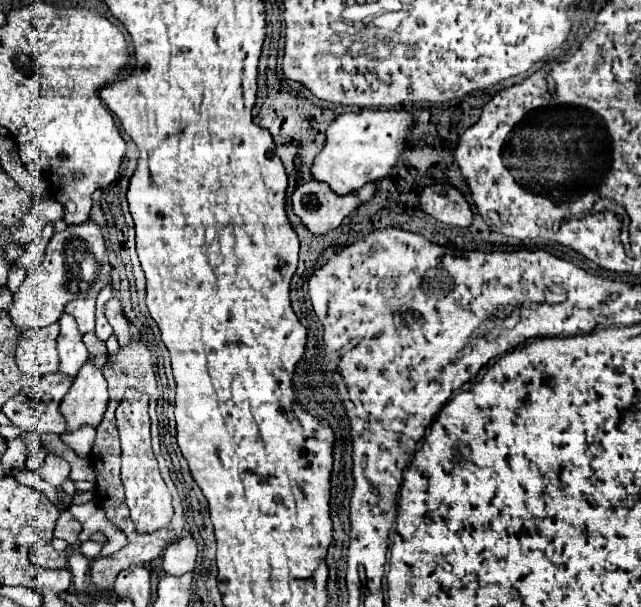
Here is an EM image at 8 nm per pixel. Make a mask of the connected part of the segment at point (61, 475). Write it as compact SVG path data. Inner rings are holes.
M48 455L42 469L42 479L54 487L60 487L64 481L70 479L70 465L56 455Z

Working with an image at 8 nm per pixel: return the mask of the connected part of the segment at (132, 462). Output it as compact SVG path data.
M126 389L118 409L116 409L116 427L122 441L122 483L126 505L130 507L130 519L134 521L138 533L152 533L166 527L172 519L172 503L166 483L160 477L158 461L150 445L150 416L148 413L149 397L136 391Z

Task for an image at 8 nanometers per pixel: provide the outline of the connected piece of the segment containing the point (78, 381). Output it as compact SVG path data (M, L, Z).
M88 361L80 369L70 391L64 395L60 403L60 413L66 419L66 431L76 431L84 425L98 427L104 419L106 405L106 379L102 377L100 369L96 369L92 361Z

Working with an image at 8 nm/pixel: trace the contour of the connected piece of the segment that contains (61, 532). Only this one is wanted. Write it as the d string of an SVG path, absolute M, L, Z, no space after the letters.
M62 511L60 513L60 519L56 521L56 529L54 529L54 537L58 539L64 539L68 541L70 545L74 545L78 541L78 535L80 535L82 527L80 523L68 513L68 511Z

